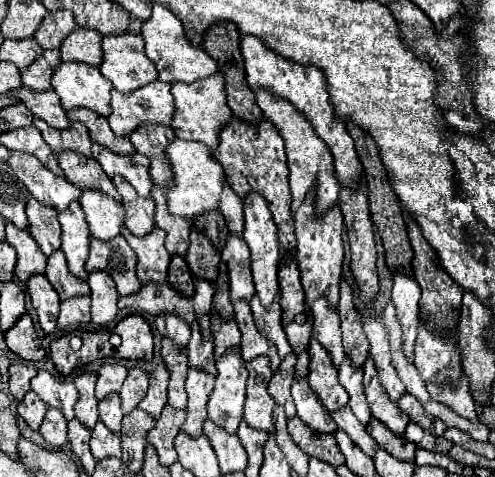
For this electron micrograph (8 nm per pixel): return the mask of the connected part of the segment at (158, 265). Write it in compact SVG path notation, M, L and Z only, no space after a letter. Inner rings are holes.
M122 228L120 232L126 242L132 246L132 250L138 254L138 278L140 282L166 282L168 278L168 264L170 264L170 254L164 248L164 240L166 240L166 232L160 228L154 228L148 236L138 238L134 236L130 230Z

